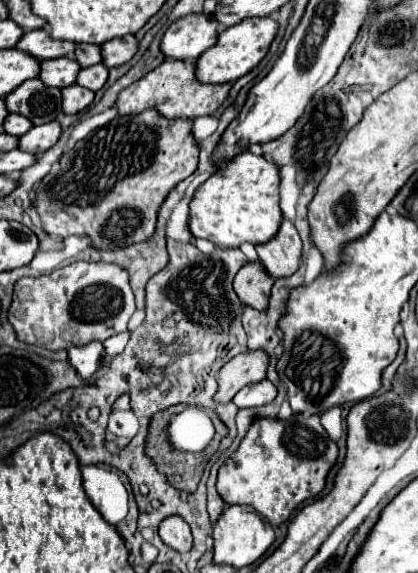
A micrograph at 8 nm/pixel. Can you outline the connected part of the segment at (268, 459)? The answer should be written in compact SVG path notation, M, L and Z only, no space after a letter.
M293 414L289 420L257 420L237 452L219 468L217 492L227 504L255 508L277 528L309 498L325 488L329 470L335 466L339 448L323 430L319 416Z

